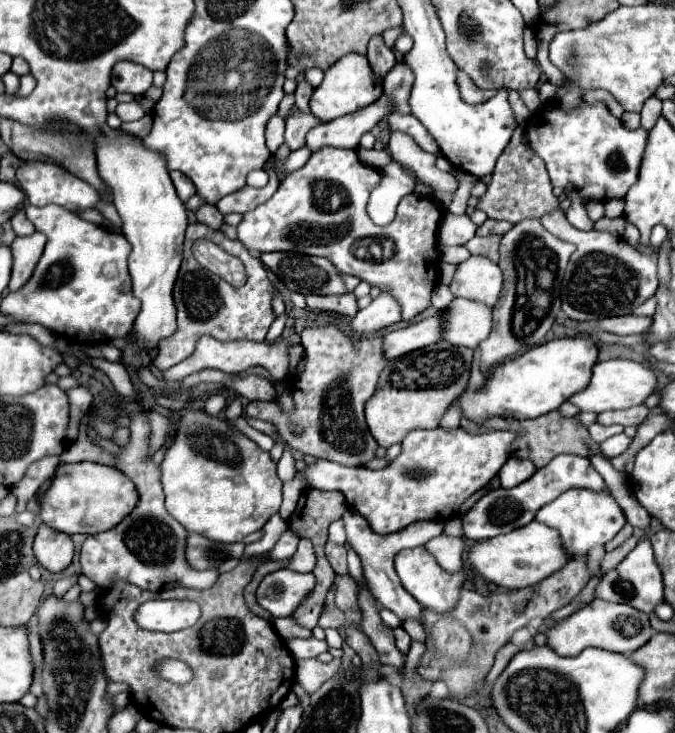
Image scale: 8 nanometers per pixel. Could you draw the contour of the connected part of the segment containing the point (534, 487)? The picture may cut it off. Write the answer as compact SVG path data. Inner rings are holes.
M557 455L547 467L535 471L535 475L527 481L523 481L517 487L511 489L497 489L489 491L485 497L481 497L465 515L463 515L463 531L467 539L483 541L497 537L501 533L509 533L513 529L519 529L533 521L535 511L539 511L543 505L555 501L561 493L569 491L571 487L577 489L589 489L593 493L609 493L607 483L597 473L597 469L589 463L589 459L575 457L575 455ZM531 511L531 513L527 513Z

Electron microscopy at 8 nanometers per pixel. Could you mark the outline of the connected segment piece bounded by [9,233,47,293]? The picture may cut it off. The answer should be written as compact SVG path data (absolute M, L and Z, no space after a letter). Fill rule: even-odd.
M33 233L29 237L17 237L11 243L11 251L13 251L13 273L9 281L11 293L19 291L31 279L35 265L43 253L45 241L47 239L43 233Z

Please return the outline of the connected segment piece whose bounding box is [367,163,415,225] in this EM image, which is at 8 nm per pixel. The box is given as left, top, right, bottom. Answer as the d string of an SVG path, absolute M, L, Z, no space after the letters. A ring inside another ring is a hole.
M389 163L381 169L381 183L371 193L367 211L377 225L387 225L395 217L395 209L399 201L413 193L413 179L401 169L397 163Z

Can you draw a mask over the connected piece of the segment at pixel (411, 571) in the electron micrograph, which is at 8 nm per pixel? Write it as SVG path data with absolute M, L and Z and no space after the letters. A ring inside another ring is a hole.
M423 547L399 551L395 555L395 571L397 571L405 591L411 593L423 607L437 611L437 613L445 613L455 605L455 599L459 599L459 585L465 579L463 571L459 571L459 573L443 571L443 567L431 555L427 555L427 551L423 551Z

